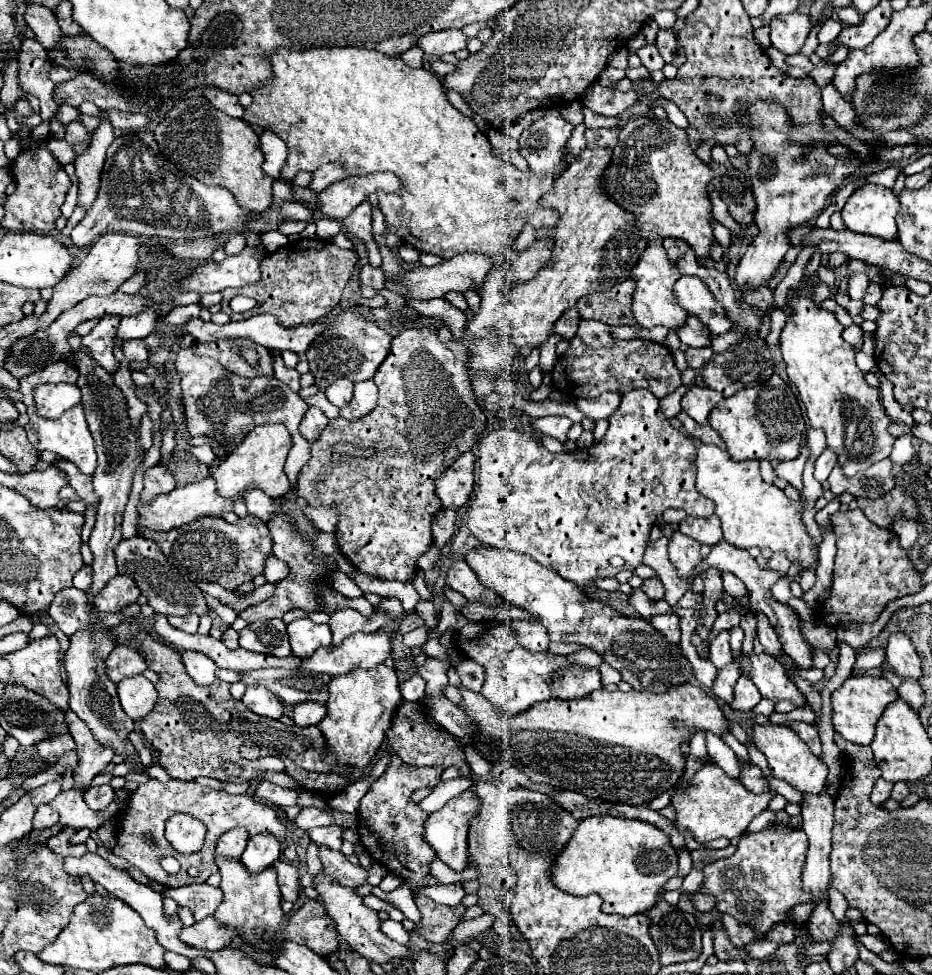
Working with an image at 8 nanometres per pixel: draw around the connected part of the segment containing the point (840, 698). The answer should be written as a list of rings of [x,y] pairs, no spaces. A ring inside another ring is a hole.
[[[848,677],[846,683],[832,693],[832,725],[834,729],[850,743],[856,745],[870,745],[876,735],[876,723],[882,717],[884,709],[890,705],[890,701],[896,701],[898,693],[896,689],[884,679],[884,677]]]

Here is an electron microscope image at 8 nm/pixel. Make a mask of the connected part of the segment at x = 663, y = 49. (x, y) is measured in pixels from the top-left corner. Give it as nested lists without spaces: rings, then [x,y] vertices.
[[[664,29],[664,31],[658,31],[658,37],[656,37],[656,47],[662,55],[662,59],[670,65],[676,65],[680,67],[684,61],[686,61],[686,55],[684,55],[684,49],[678,45],[676,41],[676,33],[672,29]]]

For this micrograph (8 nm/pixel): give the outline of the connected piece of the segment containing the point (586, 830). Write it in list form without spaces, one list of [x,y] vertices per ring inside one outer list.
[[[594,815],[578,823],[572,839],[558,853],[550,869],[550,879],[558,889],[570,895],[600,895],[604,913],[636,915],[646,913],[656,905],[658,891],[676,875],[676,869],[676,851],[672,849],[668,835],[658,827],[636,819]]]

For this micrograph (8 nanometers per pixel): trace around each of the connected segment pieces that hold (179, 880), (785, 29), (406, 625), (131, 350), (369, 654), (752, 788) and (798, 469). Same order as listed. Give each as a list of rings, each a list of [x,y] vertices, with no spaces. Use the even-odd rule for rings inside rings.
[[[150,779],[148,783],[138,785],[138,789],[130,795],[130,805],[126,807],[126,811],[120,817],[120,829],[118,829],[118,843],[114,847],[114,855],[124,857],[126,861],[130,861],[134,867],[142,869],[150,879],[166,885],[166,887],[182,887],[182,885],[190,885],[190,883],[204,883],[212,873],[218,871],[216,863],[214,863],[214,849],[216,843],[220,839],[220,835],[224,835],[226,831],[230,831],[232,827],[246,827],[250,835],[256,833],[272,833],[278,841],[282,841],[286,837],[286,827],[278,821],[276,813],[256,801],[250,795],[228,795],[226,791],[216,791],[210,787],[200,787],[196,785],[196,781],[180,781],[180,779],[172,779],[168,783],[160,783],[156,779]],[[174,813],[188,813],[194,819],[202,821],[206,825],[206,849],[200,849],[192,855],[184,855],[178,853],[164,837],[164,825],[168,821],[170,815]],[[150,833],[156,839],[156,845],[148,845],[140,835]],[[172,855],[180,861],[180,871],[176,875],[168,875],[162,867],[160,867],[160,859]],[[196,867],[200,871],[198,877],[188,877],[188,869]]]
[[[798,11],[788,15],[776,15],[770,21],[770,41],[778,51],[786,55],[800,53],[808,33],[810,33],[810,19],[808,15],[802,15]]]
[[[412,611],[412,613],[408,613],[408,615],[404,615],[404,619],[400,621],[400,625],[398,625],[398,629],[396,629],[396,633],[400,633],[400,635],[404,635],[404,633],[408,633],[416,627],[422,627],[424,625],[424,621],[422,621],[422,617],[416,613],[416,611]]]
[[[136,339],[136,341],[126,341],[122,345],[124,349],[124,355],[126,357],[132,357],[136,361],[146,361],[146,345],[144,345],[144,339]]]
[[[354,633],[342,645],[318,649],[312,657],[304,659],[300,669],[340,677],[356,667],[368,669],[380,665],[392,653],[392,633]]]
[[[752,765],[752,767],[742,767],[740,783],[742,783],[750,793],[764,793],[764,791],[770,791],[768,779],[762,775],[762,769],[756,767],[756,765]]]
[[[808,447],[802,449],[802,455],[790,463],[780,463],[774,473],[782,479],[786,479],[790,485],[794,485],[796,489],[801,493],[802,491],[802,471],[804,471],[804,461],[808,457]]]

